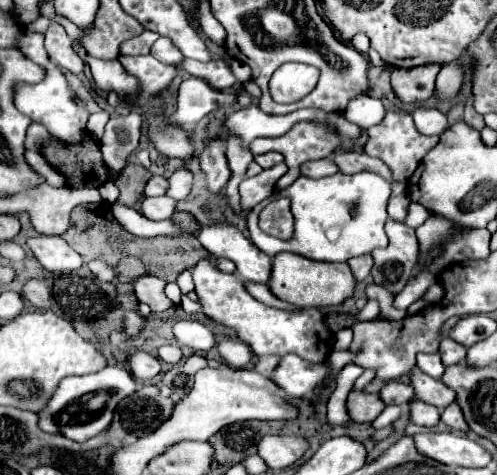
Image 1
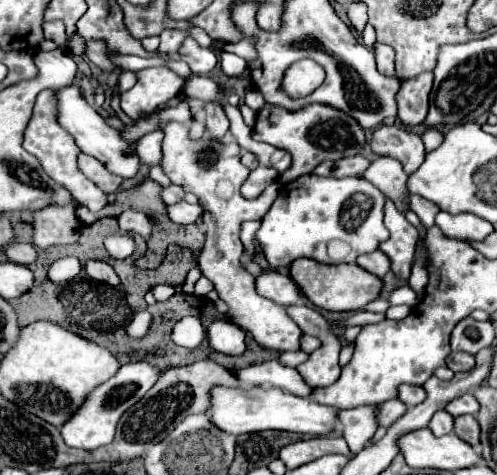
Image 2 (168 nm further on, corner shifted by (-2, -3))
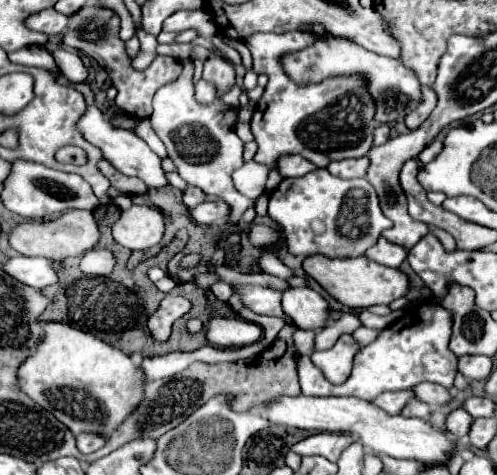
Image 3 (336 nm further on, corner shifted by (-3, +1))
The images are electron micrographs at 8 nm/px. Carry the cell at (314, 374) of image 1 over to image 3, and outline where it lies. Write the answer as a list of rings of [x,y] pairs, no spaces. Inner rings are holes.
[[[341,334],[333,348],[311,354],[311,362],[315,362],[315,366],[319,366],[319,370],[331,384],[343,384],[351,374],[353,356],[357,354],[357,350],[359,350],[359,346],[355,344],[353,336]]]

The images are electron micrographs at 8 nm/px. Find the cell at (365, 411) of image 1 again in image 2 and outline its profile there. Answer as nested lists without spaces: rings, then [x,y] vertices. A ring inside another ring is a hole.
[[[398,398],[378,404],[378,424],[384,428],[390,428],[402,414],[406,414],[406,410],[408,410],[406,404],[400,402]]]

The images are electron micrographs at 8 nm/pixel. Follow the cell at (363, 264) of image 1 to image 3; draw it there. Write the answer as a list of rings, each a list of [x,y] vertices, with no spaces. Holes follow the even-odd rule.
[[[379,238],[379,242],[375,246],[371,246],[371,250],[365,252],[365,256],[377,264],[383,264],[389,268],[399,268],[399,264],[407,256],[407,250],[403,246],[387,242],[385,238]]]

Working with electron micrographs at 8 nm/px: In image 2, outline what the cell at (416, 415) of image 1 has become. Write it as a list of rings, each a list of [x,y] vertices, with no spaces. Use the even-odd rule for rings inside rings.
[[[440,410],[438,414],[434,414],[434,418],[430,420],[430,426],[428,426],[436,436],[444,436],[444,434],[450,434],[454,430],[454,416],[452,414],[446,414],[446,410]]]

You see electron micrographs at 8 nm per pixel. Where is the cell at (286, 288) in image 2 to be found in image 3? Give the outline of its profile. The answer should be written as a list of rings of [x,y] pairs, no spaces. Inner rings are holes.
[[[291,286],[281,292],[281,304],[299,328],[321,330],[327,326],[327,300],[307,286]]]

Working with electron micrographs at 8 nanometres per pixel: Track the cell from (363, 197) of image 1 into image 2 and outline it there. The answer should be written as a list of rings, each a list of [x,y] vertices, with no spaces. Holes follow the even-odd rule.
[[[316,174],[300,176],[292,182],[280,184],[278,198],[262,218],[262,228],[256,234],[272,268],[288,268],[296,258],[312,258],[324,264],[356,262],[358,256],[374,252],[380,242],[388,238],[384,218],[386,194],[382,194],[372,182],[364,178],[322,178]]]

